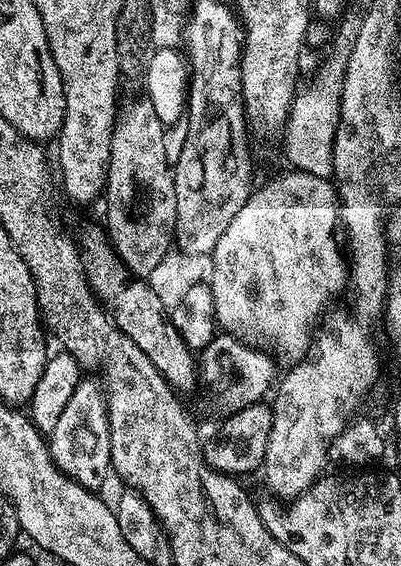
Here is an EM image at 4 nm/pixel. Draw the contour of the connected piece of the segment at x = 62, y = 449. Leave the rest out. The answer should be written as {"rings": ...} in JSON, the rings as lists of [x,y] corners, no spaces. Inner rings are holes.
{"rings":[[[75,389],[57,426],[48,436],[48,447],[52,461],[68,478],[75,479],[85,488],[97,491],[110,472],[112,438],[108,431],[107,397],[105,391],[95,395],[95,407],[99,407],[99,411],[91,411],[91,415],[103,415],[103,419],[91,419],[87,411],[79,411],[79,407],[83,407],[83,399],[79,399],[79,395],[83,395],[83,391]],[[79,415],[83,415],[83,419],[79,419]]]}

